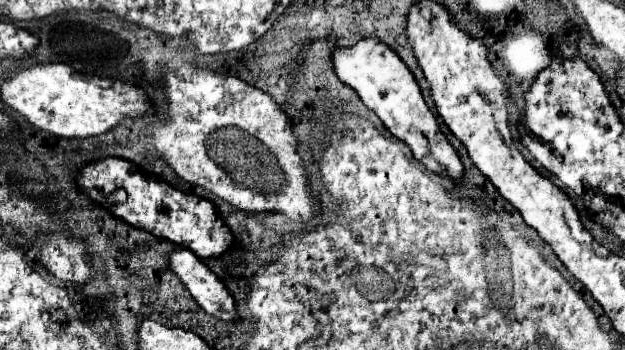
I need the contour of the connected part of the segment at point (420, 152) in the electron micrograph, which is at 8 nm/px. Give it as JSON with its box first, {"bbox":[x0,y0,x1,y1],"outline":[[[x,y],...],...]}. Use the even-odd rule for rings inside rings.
{"bbox":[331,36,463,180],"outline":[[[367,36],[365,40],[359,40],[359,44],[355,44],[353,48],[335,48],[331,60],[337,78],[359,94],[361,102],[381,118],[381,122],[393,136],[409,144],[413,156],[419,162],[423,162],[429,170],[437,174],[449,176],[451,180],[461,180],[463,164],[455,148],[439,132],[437,120],[429,112],[413,74],[387,44],[383,44],[375,36]]]}

